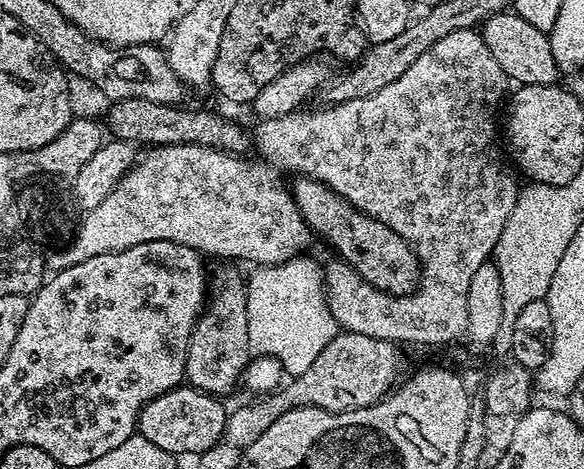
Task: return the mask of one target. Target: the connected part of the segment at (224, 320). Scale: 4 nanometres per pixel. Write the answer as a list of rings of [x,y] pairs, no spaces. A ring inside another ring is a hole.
[[[234,262],[219,263],[209,281],[209,296],[198,317],[186,347],[186,375],[189,387],[207,392],[209,396],[226,398],[245,377],[252,353],[248,342],[248,310],[246,309],[246,280],[238,273]]]

